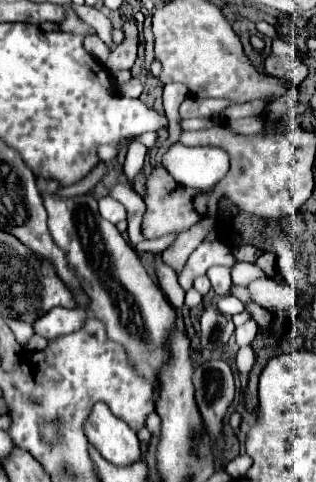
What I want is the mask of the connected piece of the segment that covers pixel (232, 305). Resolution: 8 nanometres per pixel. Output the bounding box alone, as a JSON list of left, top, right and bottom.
[218,295,246,315]

